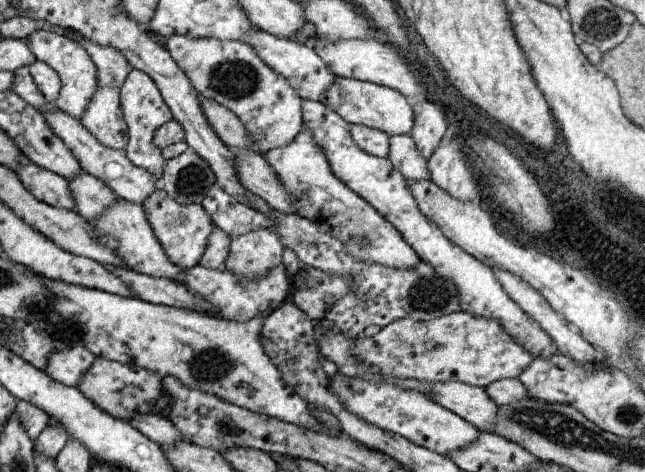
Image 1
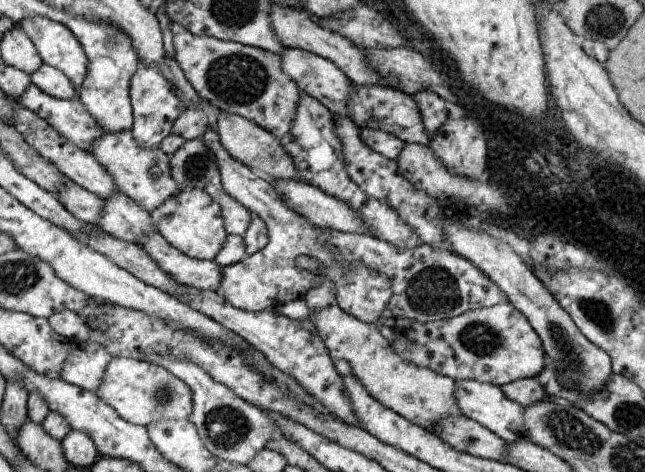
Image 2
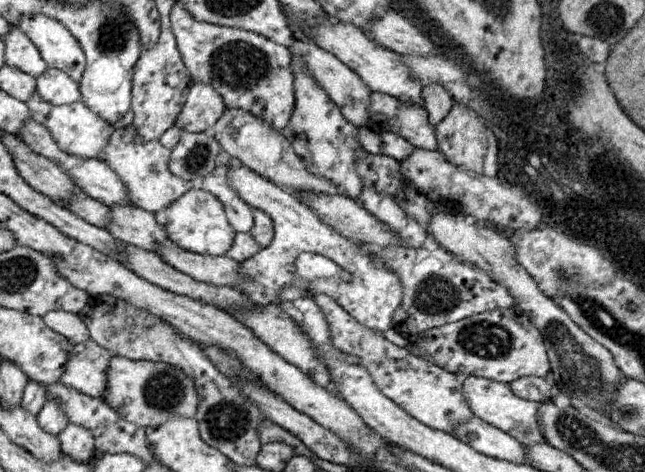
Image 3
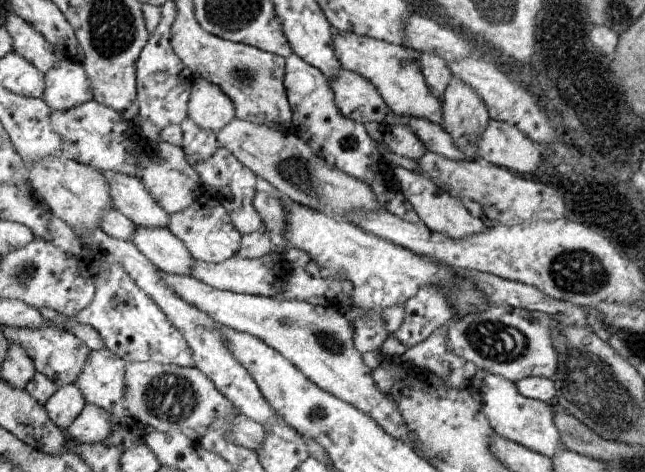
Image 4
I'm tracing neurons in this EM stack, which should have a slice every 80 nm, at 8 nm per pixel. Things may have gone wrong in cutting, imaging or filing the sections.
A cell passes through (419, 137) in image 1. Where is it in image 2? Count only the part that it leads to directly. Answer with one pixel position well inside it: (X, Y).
(435, 111)

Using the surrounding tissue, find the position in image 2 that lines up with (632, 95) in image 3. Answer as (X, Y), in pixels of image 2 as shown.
(633, 93)

